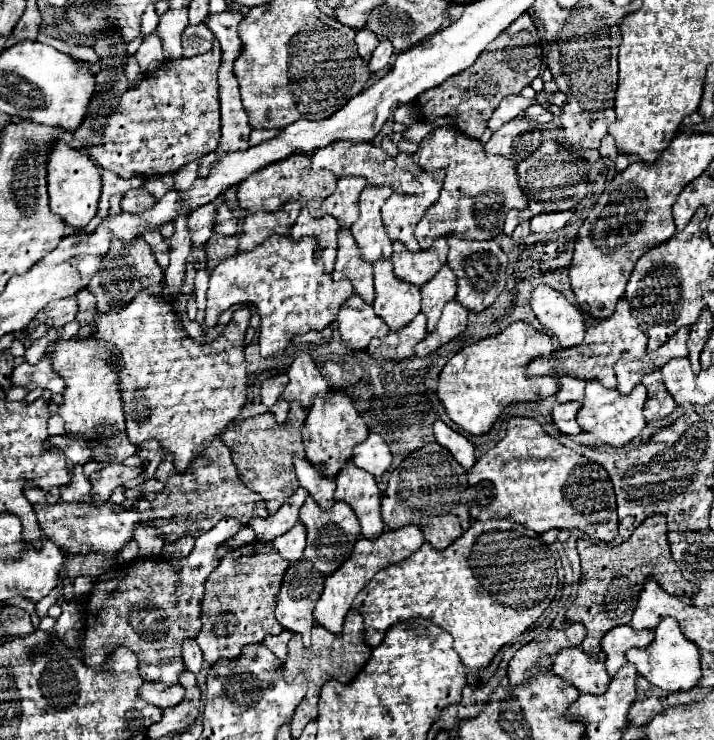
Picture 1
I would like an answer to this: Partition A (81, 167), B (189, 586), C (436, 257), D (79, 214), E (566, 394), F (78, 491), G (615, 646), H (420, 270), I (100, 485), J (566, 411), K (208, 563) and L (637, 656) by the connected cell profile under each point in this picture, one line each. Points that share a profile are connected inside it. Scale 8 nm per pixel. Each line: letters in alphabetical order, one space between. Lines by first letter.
A D
B K
C H
E
F
G
I
J
L

